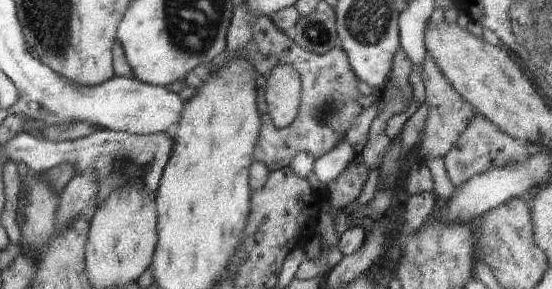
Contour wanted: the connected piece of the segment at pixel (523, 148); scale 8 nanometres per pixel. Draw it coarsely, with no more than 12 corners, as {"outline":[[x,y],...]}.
{"outline":[[476,113],[442,159],[455,188],[531,146]]}

